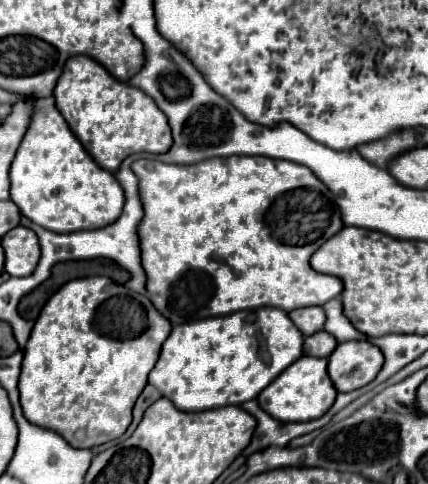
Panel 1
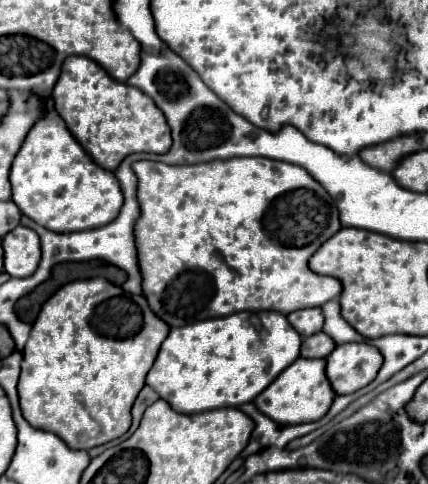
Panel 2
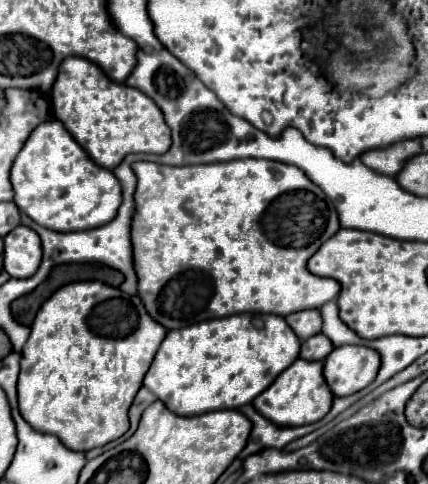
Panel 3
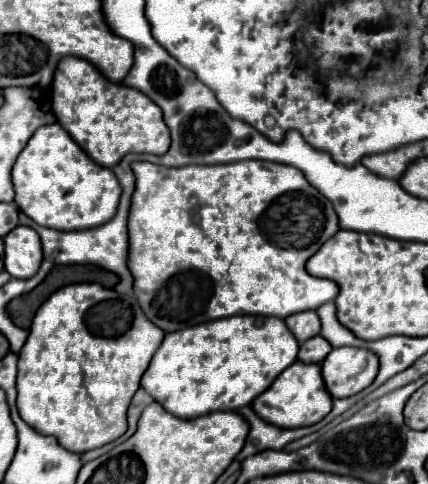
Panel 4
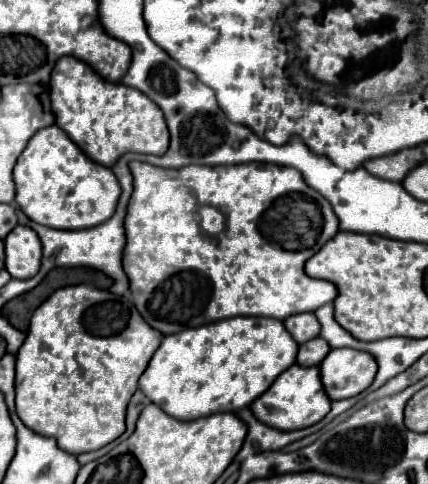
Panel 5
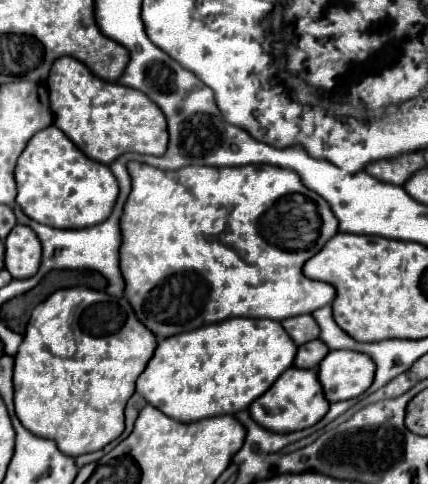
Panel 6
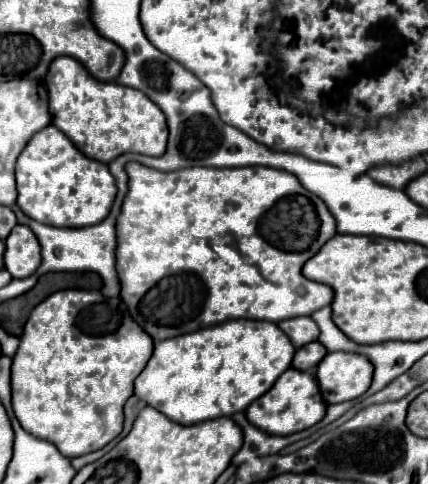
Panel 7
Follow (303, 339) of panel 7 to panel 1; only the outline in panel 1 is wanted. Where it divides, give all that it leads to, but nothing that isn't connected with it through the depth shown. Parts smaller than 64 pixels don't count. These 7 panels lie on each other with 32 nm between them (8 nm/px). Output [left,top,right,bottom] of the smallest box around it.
[288,306,324,336]

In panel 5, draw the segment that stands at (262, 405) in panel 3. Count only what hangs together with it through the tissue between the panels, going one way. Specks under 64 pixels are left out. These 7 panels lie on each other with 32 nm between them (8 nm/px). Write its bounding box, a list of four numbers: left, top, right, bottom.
[250,364,330,432]

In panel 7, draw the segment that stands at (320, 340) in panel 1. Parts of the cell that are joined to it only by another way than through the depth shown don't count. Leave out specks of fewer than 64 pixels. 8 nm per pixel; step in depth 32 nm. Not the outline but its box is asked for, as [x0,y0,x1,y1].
[292,342,326,372]

